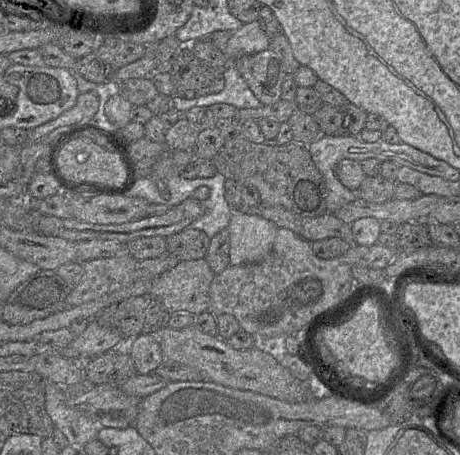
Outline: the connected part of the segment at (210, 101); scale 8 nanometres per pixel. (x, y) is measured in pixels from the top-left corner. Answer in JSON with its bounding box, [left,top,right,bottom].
[173,62,262,113]

